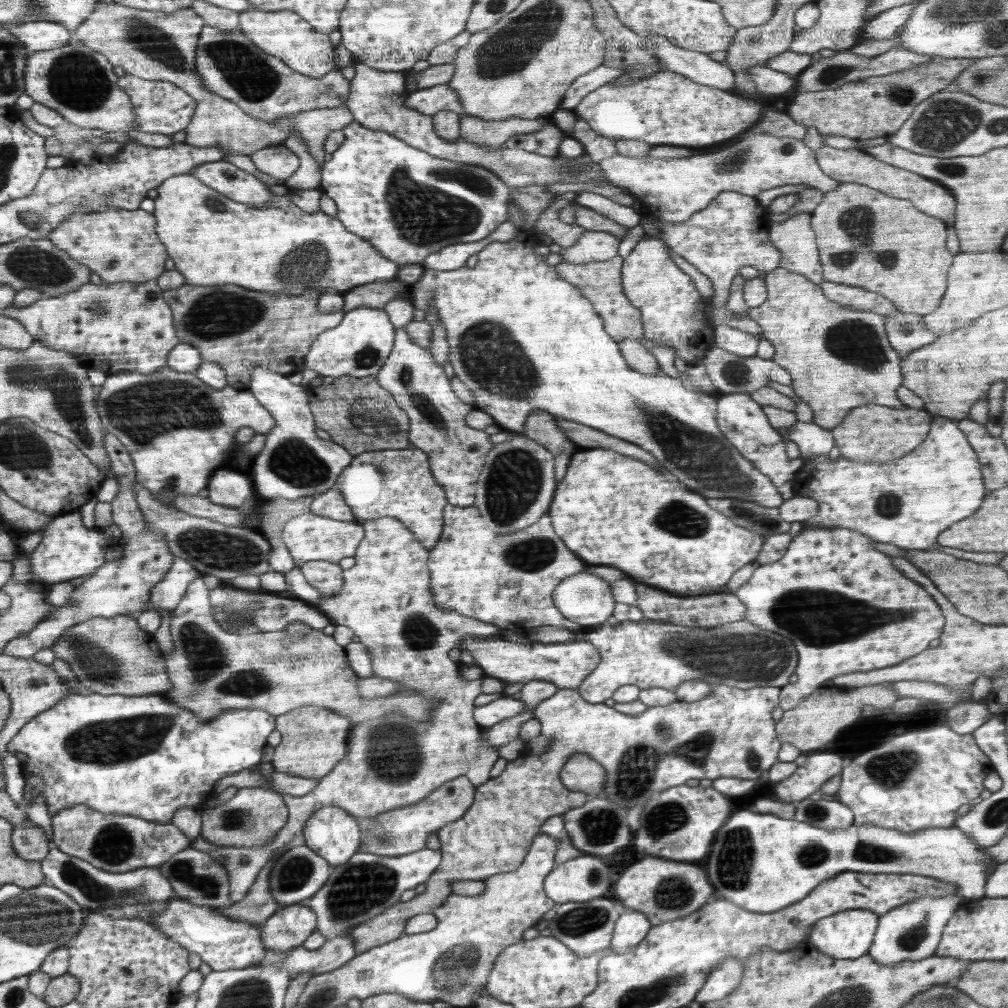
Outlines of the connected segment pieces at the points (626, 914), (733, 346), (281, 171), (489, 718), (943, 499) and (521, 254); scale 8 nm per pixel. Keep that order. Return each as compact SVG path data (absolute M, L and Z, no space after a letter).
M624 909L614 925L612 940L610 941L611 952L625 954L634 946L638 946L647 932L652 928L646 914L634 909Z
M728 324L713 326L715 346L744 358L754 358L758 349L759 339L749 333L737 330Z
M284 144L262 148L252 153L251 160L260 172L282 180L292 176L300 164L298 155Z
M504 696L491 704L475 708L473 718L478 725L486 729L506 720L506 718L521 715L522 710L524 710L524 702Z
M939 415L932 419L926 438L896 462L862 464L842 455L832 461L828 453L800 459L802 468L791 481L793 492L818 502L816 516L803 521L804 528L848 528L898 548L938 551L979 564L996 565L1006 556L1006 553L974 552L936 542L936 536L950 524L974 514L986 494L978 458L952 419Z
M513 239L504 244L484 248L477 254L478 264L474 268L463 268L447 272L426 269L420 280L411 286L410 298L416 305L436 310L438 322L444 326L445 340L449 347L449 360L452 368L454 368L455 376L472 392L474 407L490 414L496 424L503 430L512 433L523 433L526 418L536 410L544 410L548 414L571 419L579 424L600 430L604 434L640 446L642 451L650 452L656 458L656 462L662 464L670 472L673 479L705 499L738 498L738 500L744 500L744 502L756 502L758 506L764 506L764 508L778 508L784 502L778 487L774 486L772 480L762 474L762 471L756 469L754 463L746 460L718 428L718 423L716 423L716 402L718 398L710 397L710 394L686 386L681 380L665 374L662 368L658 372L654 372L654 374L642 374L642 372L630 368L626 363L626 359L622 357L622 353L618 351L619 344L606 335L603 330L603 321L592 308L590 300L584 298L574 284L561 280L556 275L555 267L546 265L544 256L538 255L530 244L534 244L534 242L530 242L530 240L528 242L518 242L518 240Z

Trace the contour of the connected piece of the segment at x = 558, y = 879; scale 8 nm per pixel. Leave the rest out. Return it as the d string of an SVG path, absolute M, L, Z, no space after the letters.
M583 853L555 867L544 879L544 890L555 903L586 902L610 894L615 876L601 857Z

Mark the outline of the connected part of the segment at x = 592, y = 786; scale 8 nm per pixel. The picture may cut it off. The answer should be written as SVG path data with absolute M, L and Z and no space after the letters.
M585 755L570 758L560 772L562 785L577 793L600 794L604 792L606 780L606 768Z

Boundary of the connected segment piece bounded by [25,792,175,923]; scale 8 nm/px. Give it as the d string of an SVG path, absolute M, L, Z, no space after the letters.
M37 792L30 806L25 810L28 819L44 829L50 841L48 844L50 850L41 860L42 873L45 874L44 884L66 891L66 894L89 911L102 912L112 917L126 918L126 920L138 919L150 923L154 916L160 916L164 912L166 902L174 896L175 892L170 881L160 872L159 867L142 867L118 873L96 868L92 863L58 850L52 838L52 819L42 794Z

